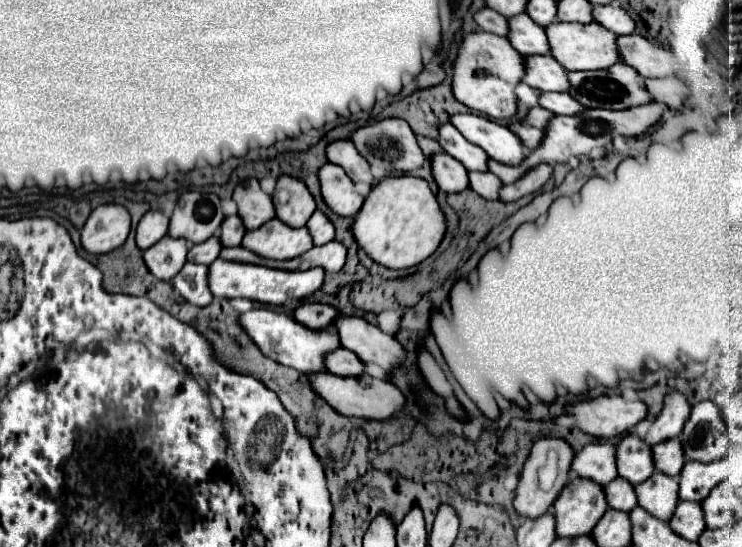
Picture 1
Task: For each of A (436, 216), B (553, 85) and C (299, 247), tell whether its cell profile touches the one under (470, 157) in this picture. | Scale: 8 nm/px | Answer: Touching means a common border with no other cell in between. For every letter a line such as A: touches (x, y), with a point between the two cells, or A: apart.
A: apart
B: apart
C: apart

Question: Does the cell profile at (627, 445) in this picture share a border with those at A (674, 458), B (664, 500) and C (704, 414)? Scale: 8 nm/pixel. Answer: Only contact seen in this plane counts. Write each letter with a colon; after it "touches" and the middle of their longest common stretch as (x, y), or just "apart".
A: touches (654, 457)
B: touches (645, 479)
C: apart

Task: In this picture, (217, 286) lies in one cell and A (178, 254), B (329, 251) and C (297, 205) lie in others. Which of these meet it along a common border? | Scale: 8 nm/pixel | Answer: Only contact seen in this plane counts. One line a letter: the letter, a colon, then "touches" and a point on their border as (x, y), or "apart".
A: apart
B: touches (297, 269)
C: apart

